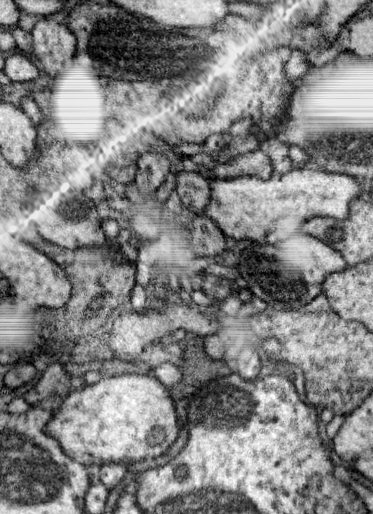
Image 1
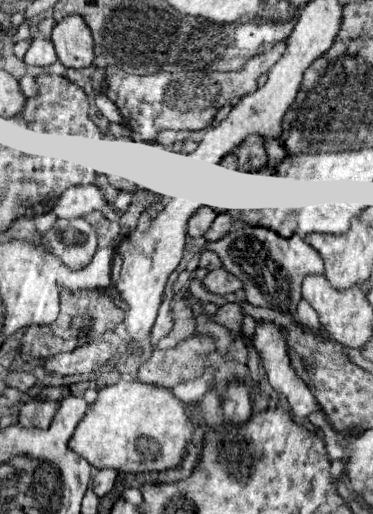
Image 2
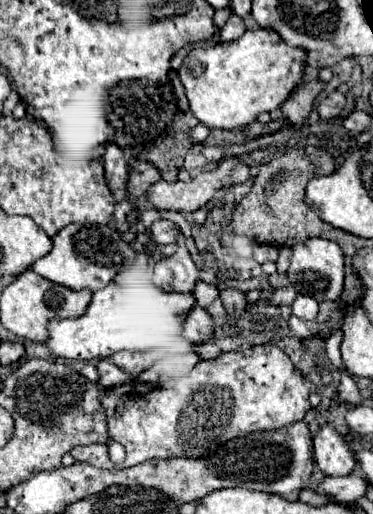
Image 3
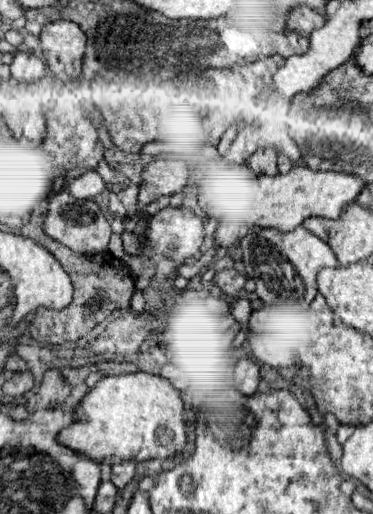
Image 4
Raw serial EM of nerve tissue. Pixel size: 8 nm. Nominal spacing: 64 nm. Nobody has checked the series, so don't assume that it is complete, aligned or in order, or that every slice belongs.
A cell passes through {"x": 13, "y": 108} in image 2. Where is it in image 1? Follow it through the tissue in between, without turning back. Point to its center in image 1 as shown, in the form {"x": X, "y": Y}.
{"x": 16, "y": 134}

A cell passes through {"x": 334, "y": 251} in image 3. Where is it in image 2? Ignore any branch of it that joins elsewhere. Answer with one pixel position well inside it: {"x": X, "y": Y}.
{"x": 73, "y": 243}

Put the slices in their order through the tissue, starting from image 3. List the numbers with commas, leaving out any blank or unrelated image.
3, 1, 4, 2

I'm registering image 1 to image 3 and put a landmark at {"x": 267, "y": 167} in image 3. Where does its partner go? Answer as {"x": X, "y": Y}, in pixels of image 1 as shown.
{"x": 97, "y": 327}

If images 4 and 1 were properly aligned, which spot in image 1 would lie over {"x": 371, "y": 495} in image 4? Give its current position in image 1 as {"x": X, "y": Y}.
{"x": 361, "y": 478}

